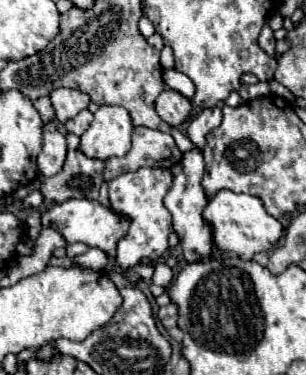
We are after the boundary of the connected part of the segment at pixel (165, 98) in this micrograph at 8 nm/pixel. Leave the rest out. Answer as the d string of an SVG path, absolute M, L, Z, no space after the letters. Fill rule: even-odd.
M163 90L155 102L157 114L161 116L163 122L171 124L171 126L179 126L183 124L187 118L191 118L191 102L189 98L185 98L183 94L175 92L175 90Z

